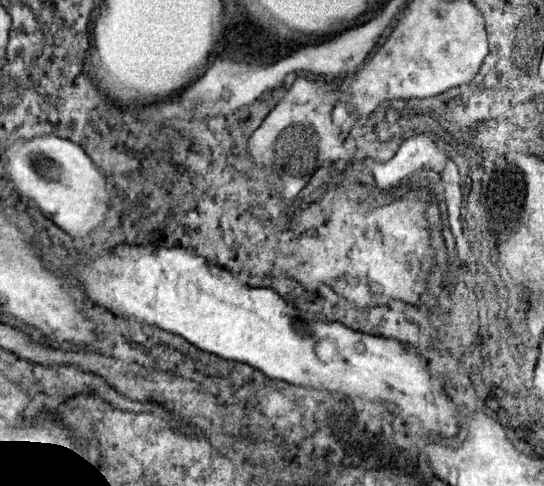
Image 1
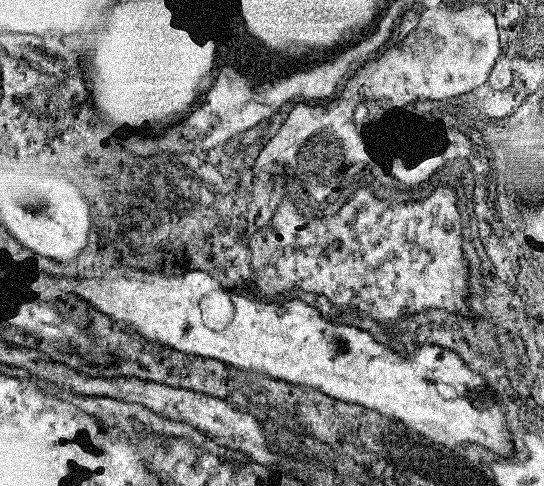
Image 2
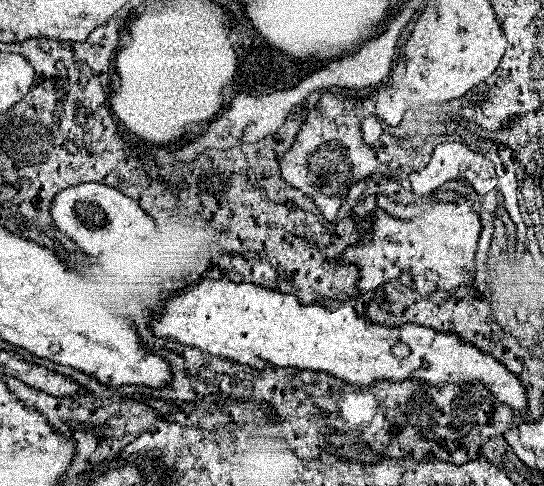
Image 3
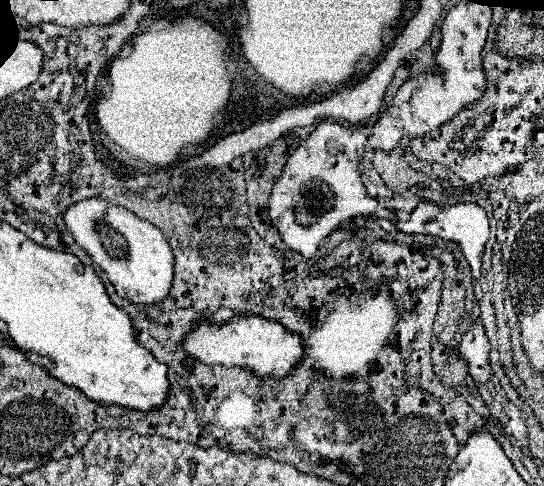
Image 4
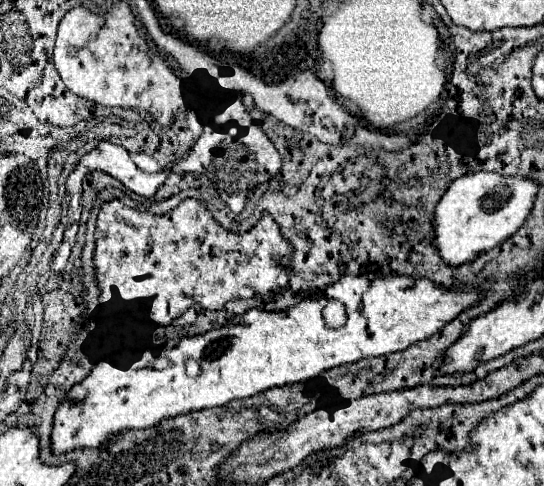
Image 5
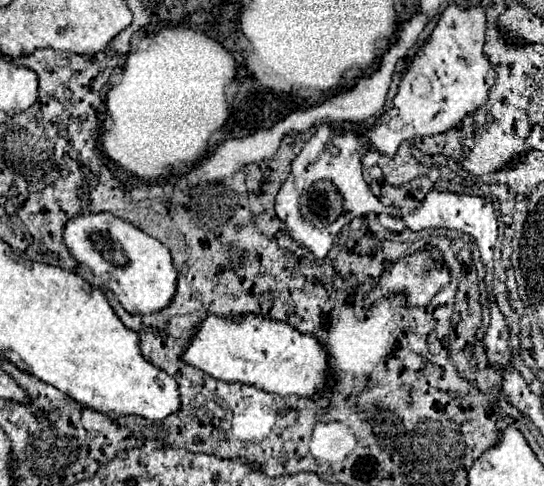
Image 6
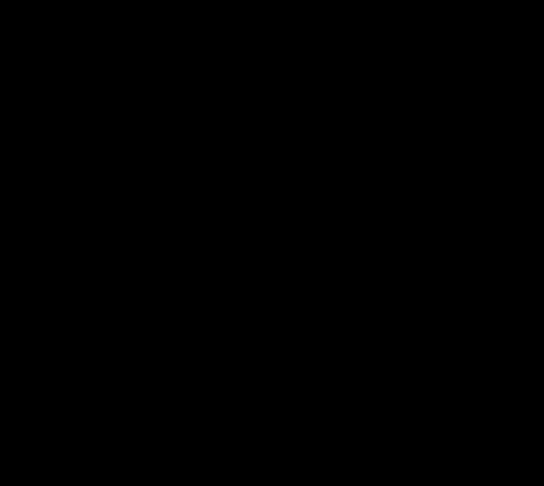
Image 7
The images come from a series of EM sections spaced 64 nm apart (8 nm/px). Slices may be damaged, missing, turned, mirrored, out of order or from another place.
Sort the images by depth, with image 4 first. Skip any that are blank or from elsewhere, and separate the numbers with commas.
4, 6, 3, 1, 5, 2

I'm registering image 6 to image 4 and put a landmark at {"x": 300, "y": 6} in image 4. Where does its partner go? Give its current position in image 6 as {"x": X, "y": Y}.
{"x": 293, "y": 13}

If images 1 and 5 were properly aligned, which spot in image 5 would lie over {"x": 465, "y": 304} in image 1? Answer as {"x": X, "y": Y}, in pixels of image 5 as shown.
{"x": 57, "y": 311}

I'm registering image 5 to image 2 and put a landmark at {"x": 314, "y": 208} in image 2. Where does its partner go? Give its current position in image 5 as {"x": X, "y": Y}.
{"x": 239, "y": 215}

